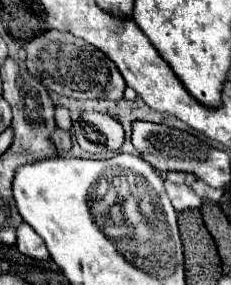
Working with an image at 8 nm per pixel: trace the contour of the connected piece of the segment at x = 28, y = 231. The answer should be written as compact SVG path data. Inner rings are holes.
M21 224L17 228L17 250L35 260L49 260L45 242L41 242L41 236L37 236L37 232L29 224Z

